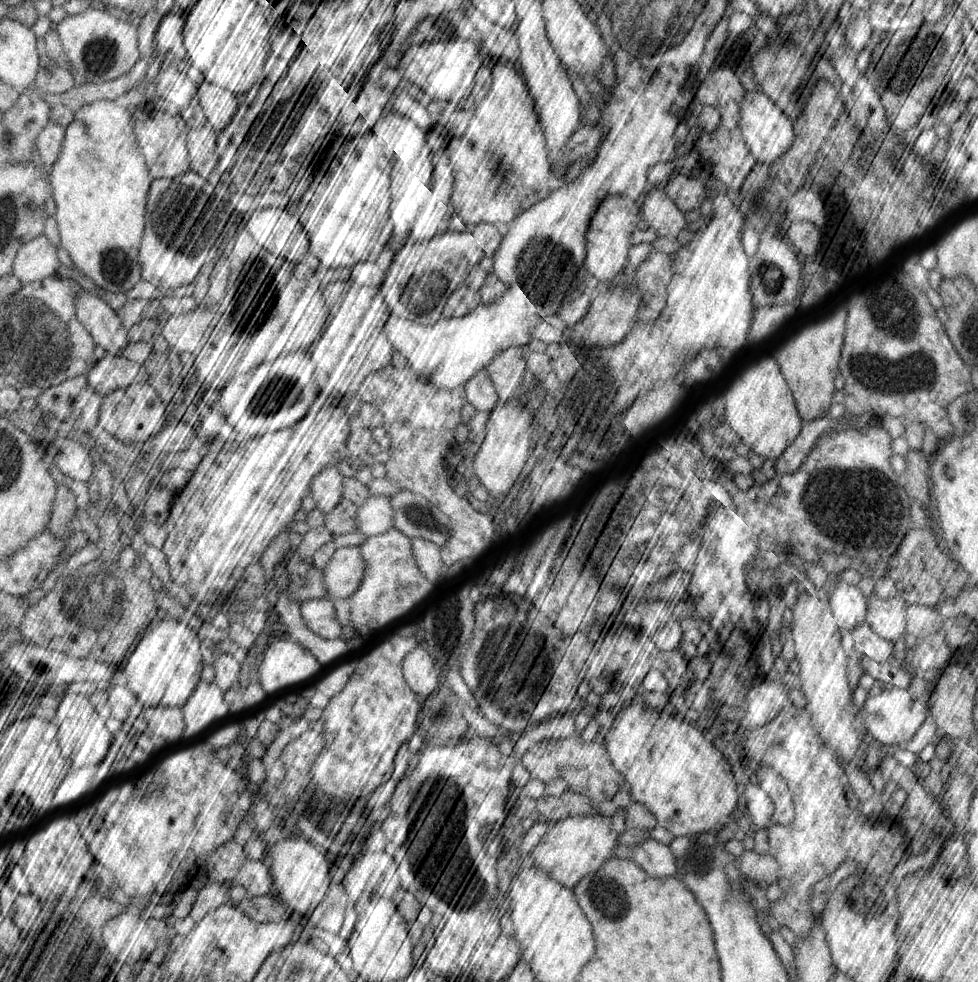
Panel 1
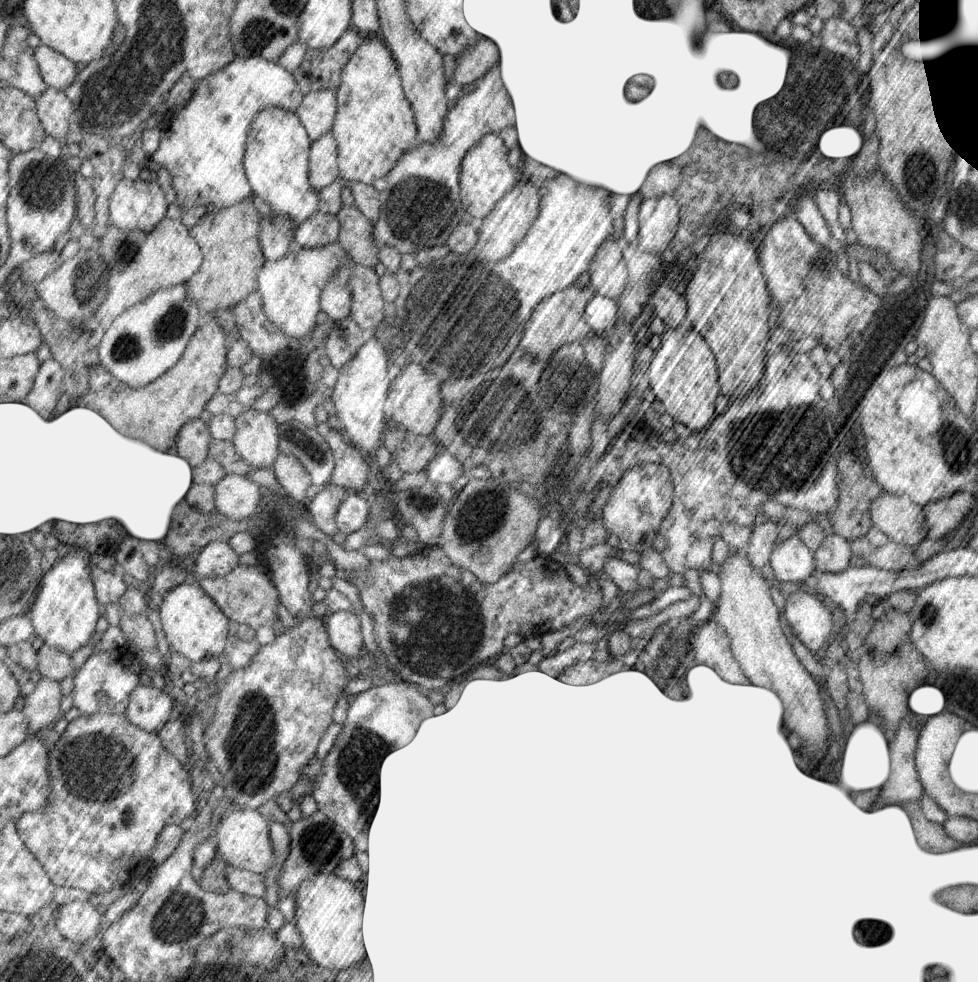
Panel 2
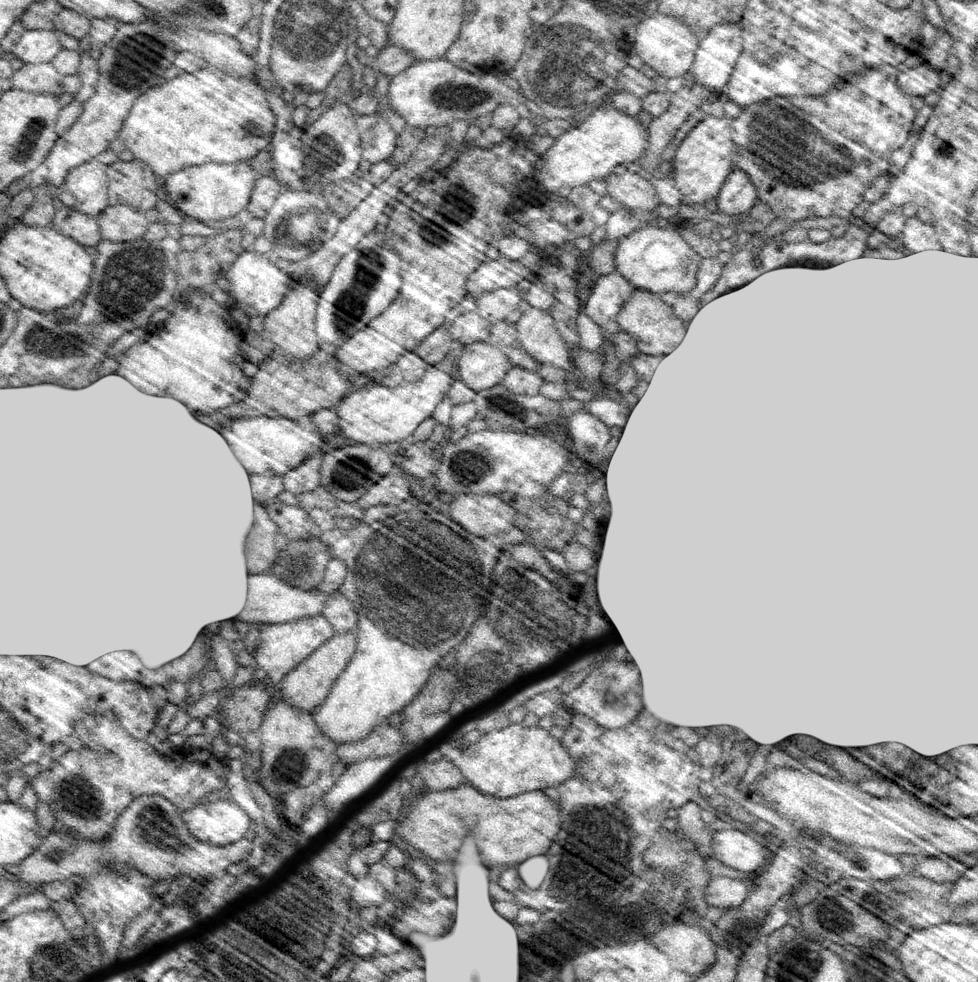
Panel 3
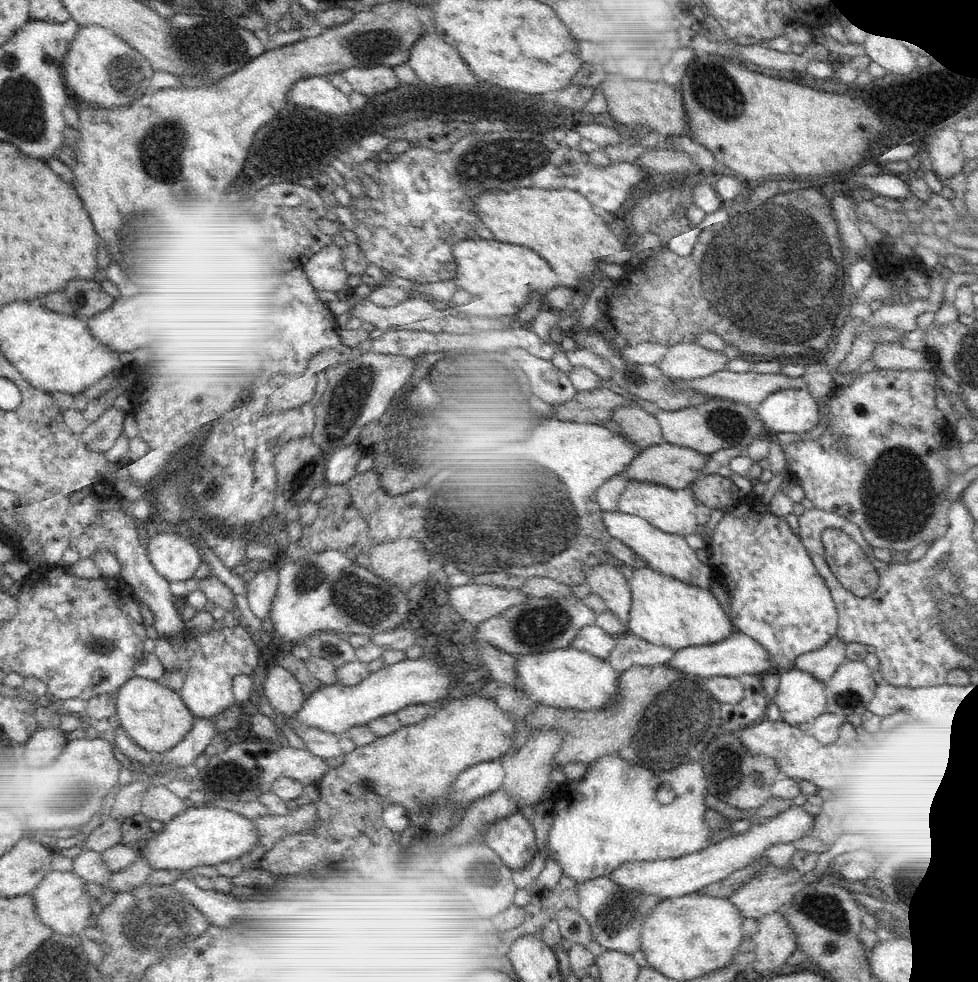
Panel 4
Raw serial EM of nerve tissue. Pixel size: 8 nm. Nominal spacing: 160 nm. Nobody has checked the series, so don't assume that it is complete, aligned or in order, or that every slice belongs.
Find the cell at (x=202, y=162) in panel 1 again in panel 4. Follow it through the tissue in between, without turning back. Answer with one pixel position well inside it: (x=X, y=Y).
(x=618, y=970)

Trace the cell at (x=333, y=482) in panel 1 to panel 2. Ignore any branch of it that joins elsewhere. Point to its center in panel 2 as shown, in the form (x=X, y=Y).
(x=192, y=447)

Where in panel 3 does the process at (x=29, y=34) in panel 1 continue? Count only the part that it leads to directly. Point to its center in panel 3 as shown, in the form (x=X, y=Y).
(x=35, y=48)

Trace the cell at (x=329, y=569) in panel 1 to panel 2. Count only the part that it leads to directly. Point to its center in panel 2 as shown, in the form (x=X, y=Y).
(x=237, y=498)

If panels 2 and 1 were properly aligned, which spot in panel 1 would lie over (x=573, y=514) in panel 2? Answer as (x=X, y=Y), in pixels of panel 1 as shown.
(x=661, y=569)

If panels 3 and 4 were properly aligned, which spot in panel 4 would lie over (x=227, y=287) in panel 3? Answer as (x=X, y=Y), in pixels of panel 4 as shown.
(x=549, y=869)

